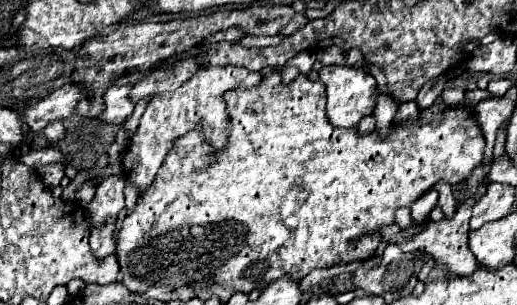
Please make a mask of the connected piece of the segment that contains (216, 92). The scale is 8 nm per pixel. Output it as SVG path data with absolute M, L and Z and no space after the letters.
M211 66L207 70L199 70L195 76L191 76L187 82L183 82L181 88L173 92L163 92L153 96L153 100L147 104L141 124L137 126L133 138L129 140L129 146L123 156L123 174L125 178L137 186L139 192L147 190L151 182L157 176L157 170L163 164L163 158L171 152L171 146L183 134L195 130L201 126L201 134L205 142L213 148L211 154L221 154L227 146L227 138L231 132L231 118L227 114L227 104L223 94L233 88L253 88L261 80L259 72L251 72L241 66Z

